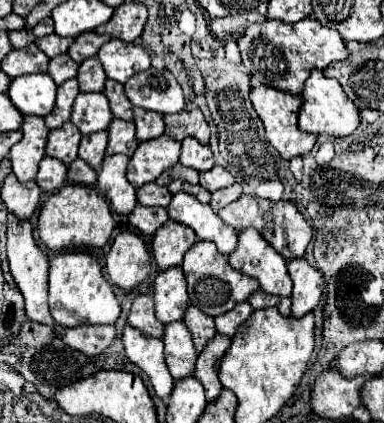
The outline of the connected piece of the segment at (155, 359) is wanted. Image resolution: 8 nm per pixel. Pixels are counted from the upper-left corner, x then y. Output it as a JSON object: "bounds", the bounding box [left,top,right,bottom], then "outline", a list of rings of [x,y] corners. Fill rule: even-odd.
{"bounds":[123,326,173,400],"outline":[[[125,326],[123,346],[125,346],[127,358],[149,376],[155,394],[167,400],[173,390],[173,378],[167,372],[167,364],[163,356],[163,342],[159,338],[145,336],[137,328]]]}

